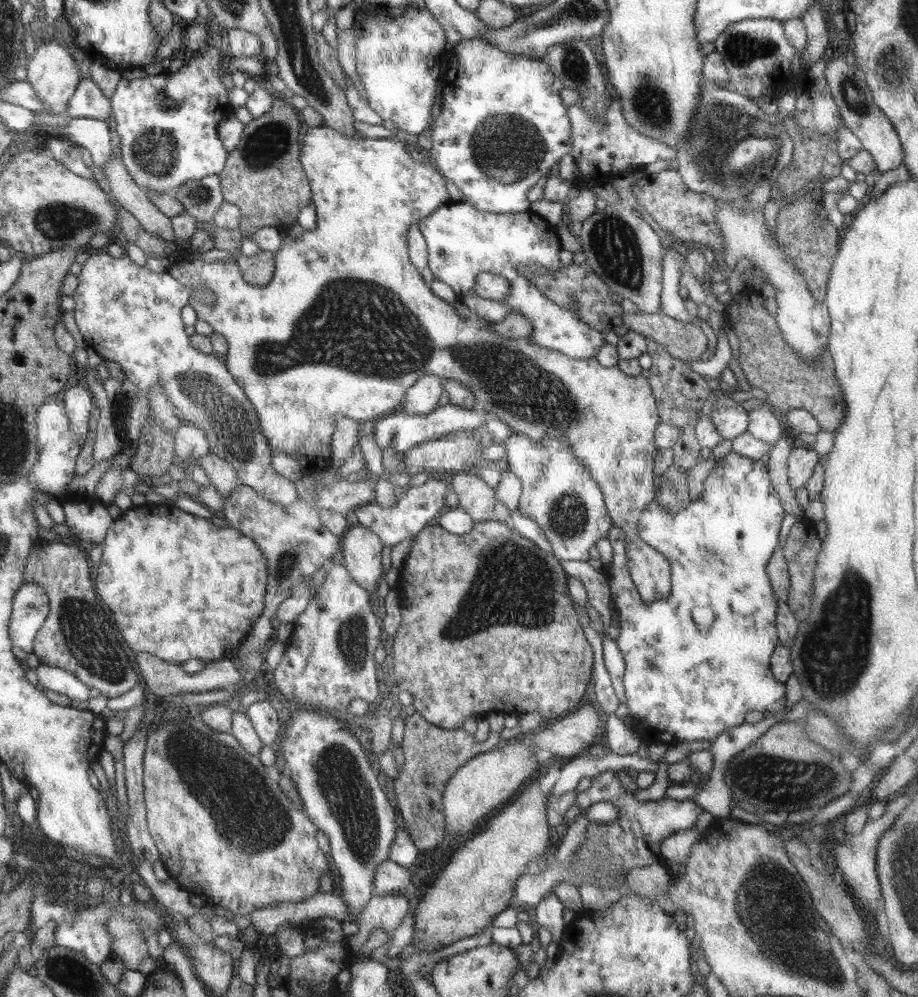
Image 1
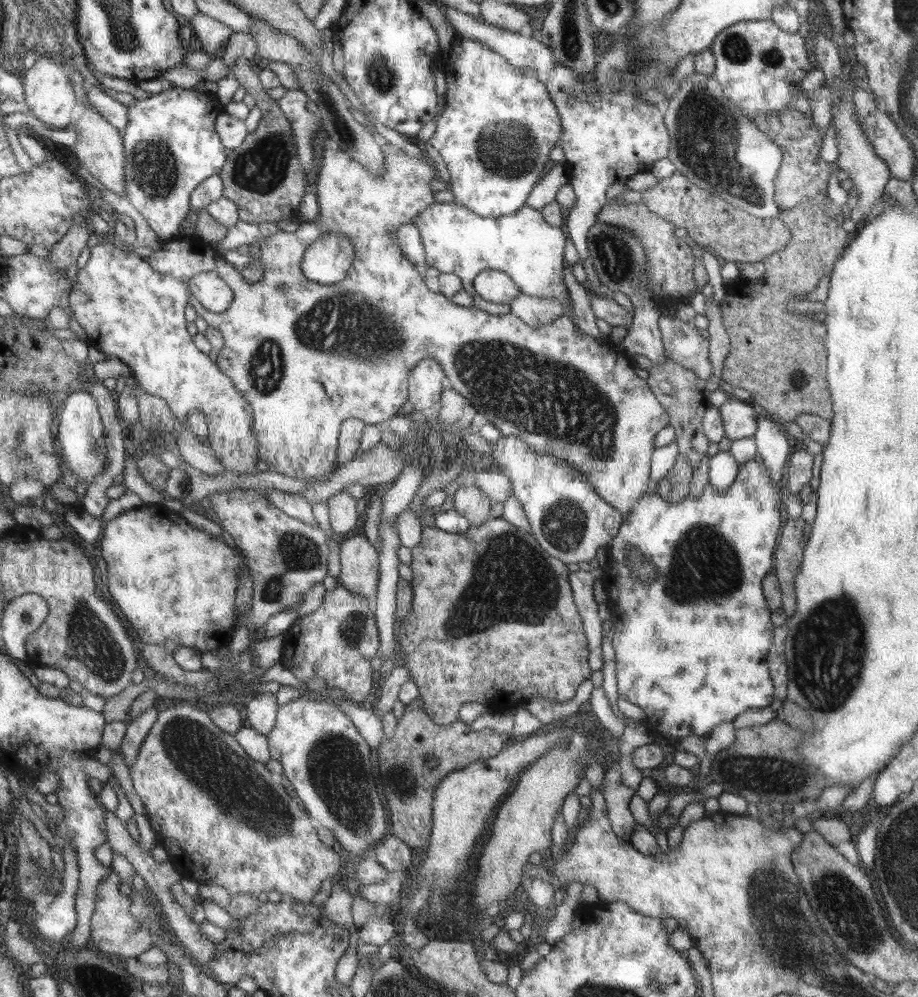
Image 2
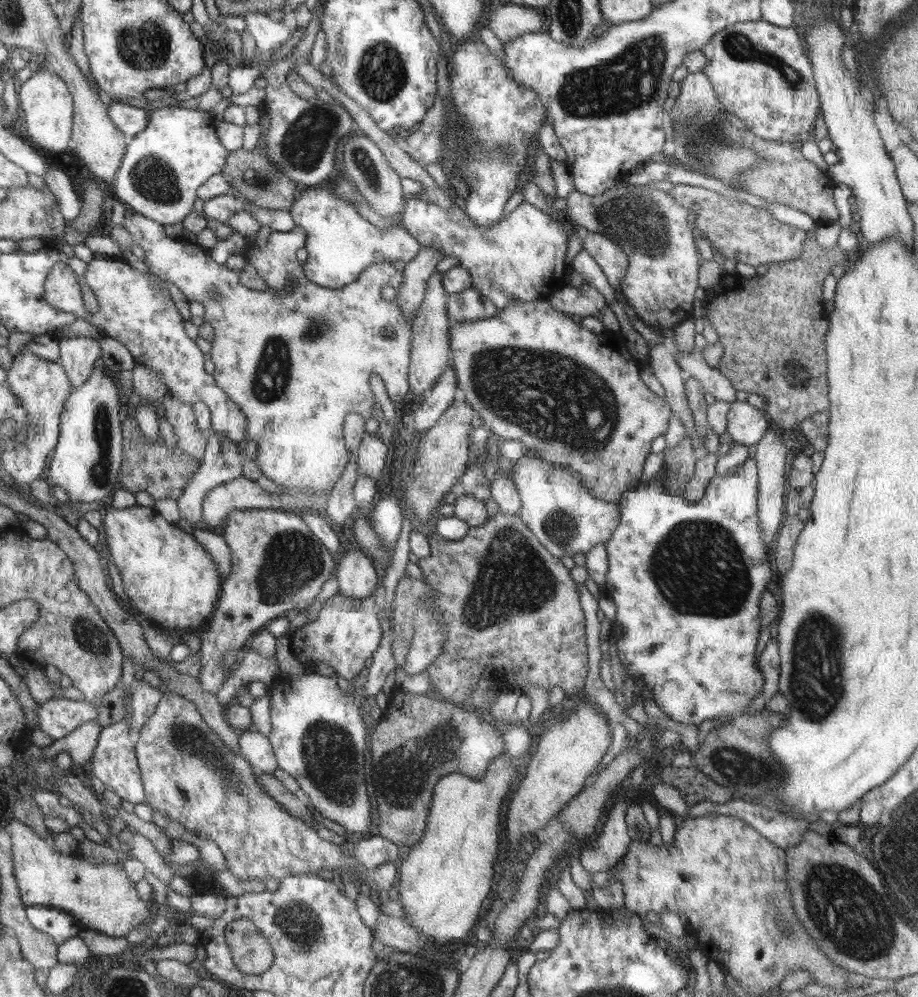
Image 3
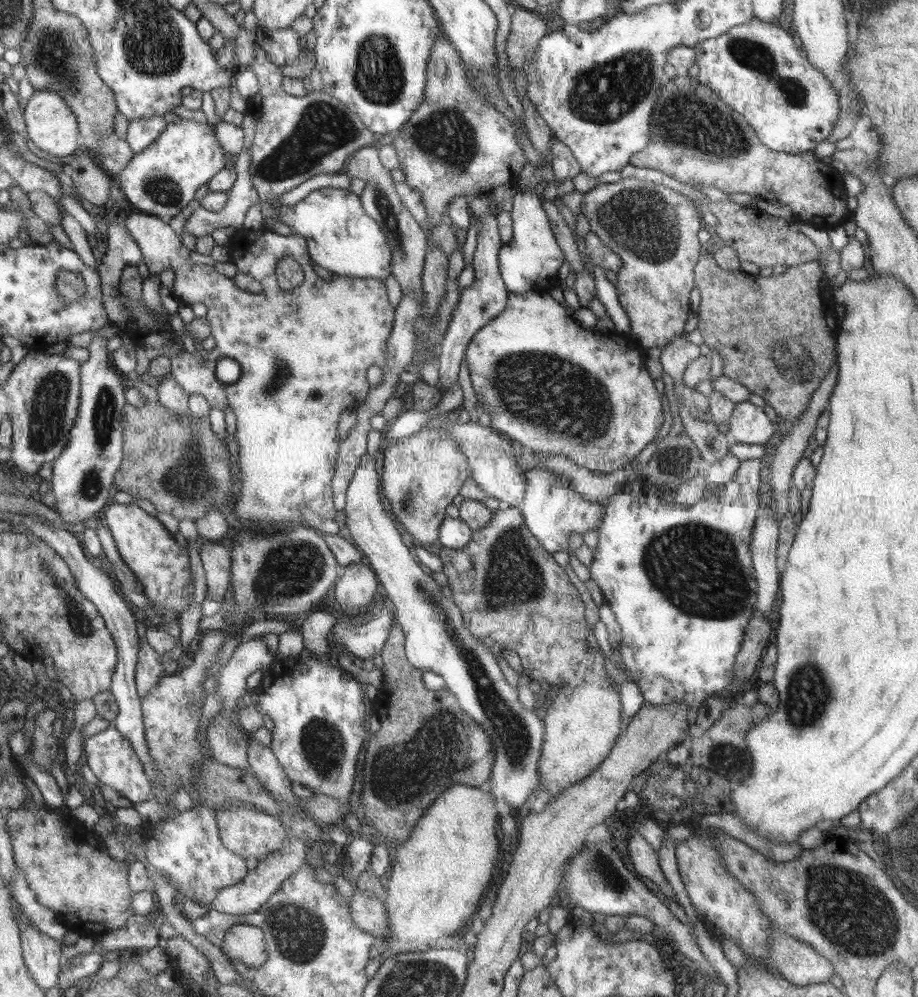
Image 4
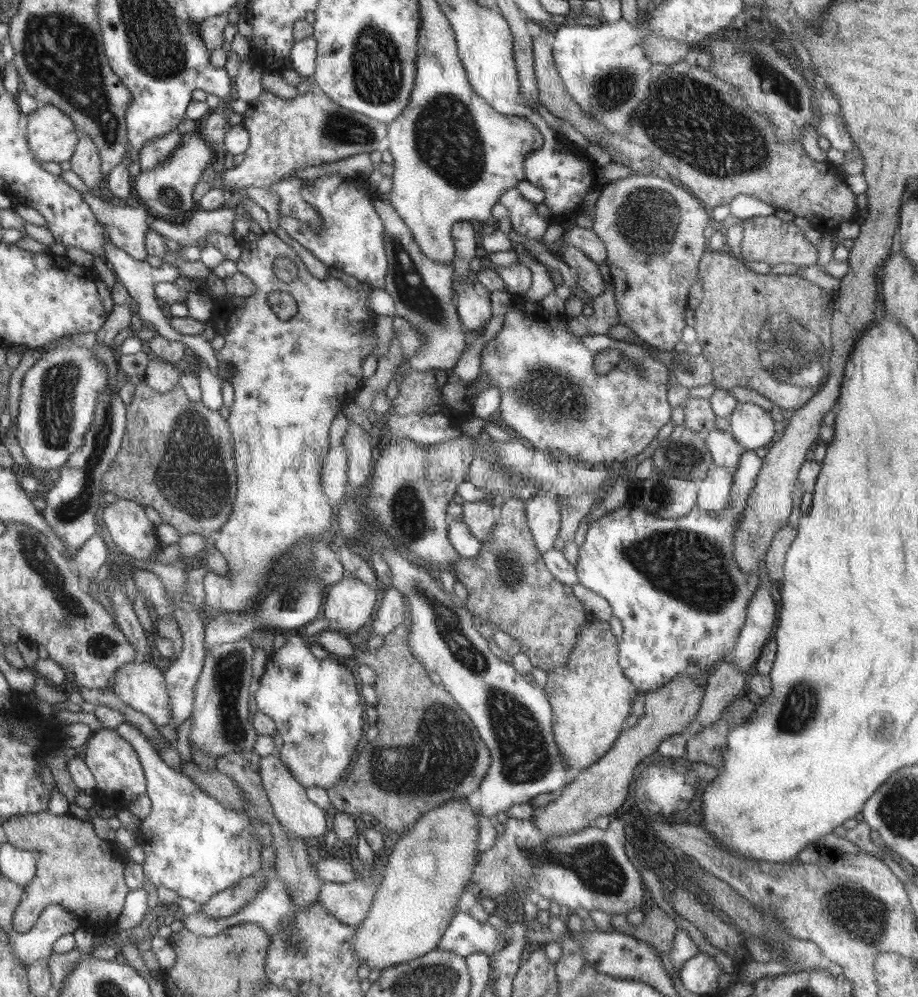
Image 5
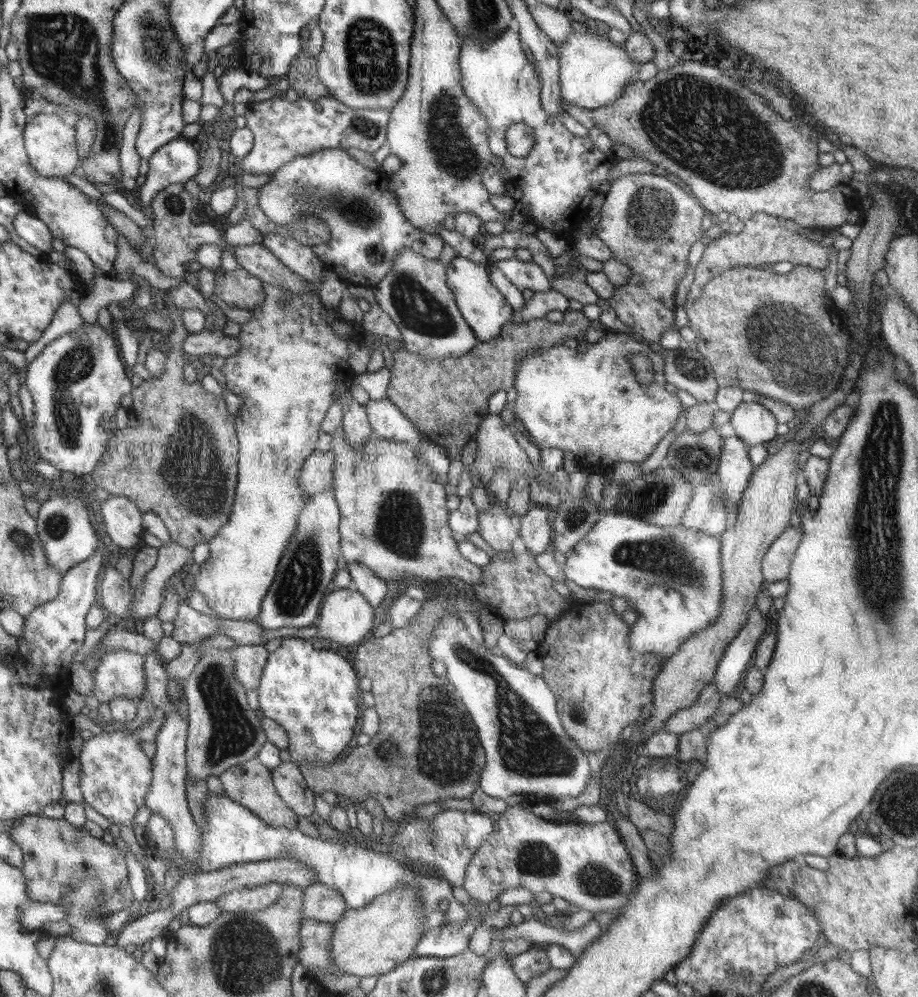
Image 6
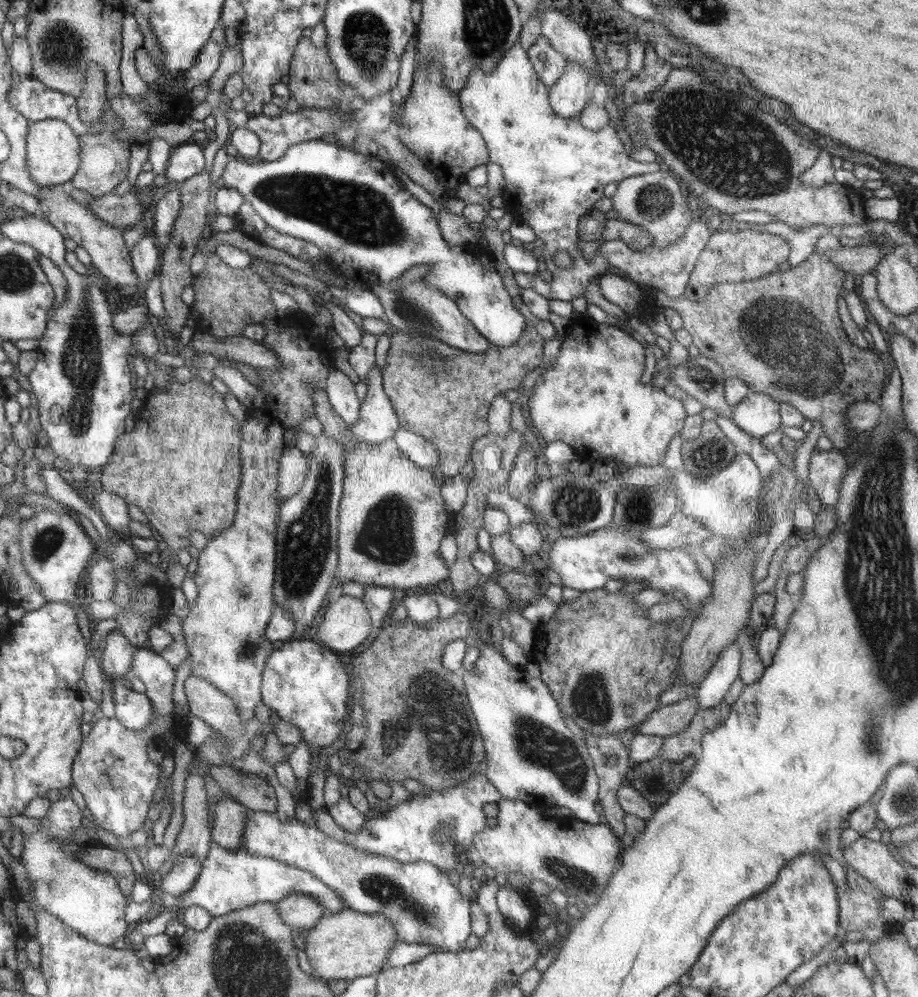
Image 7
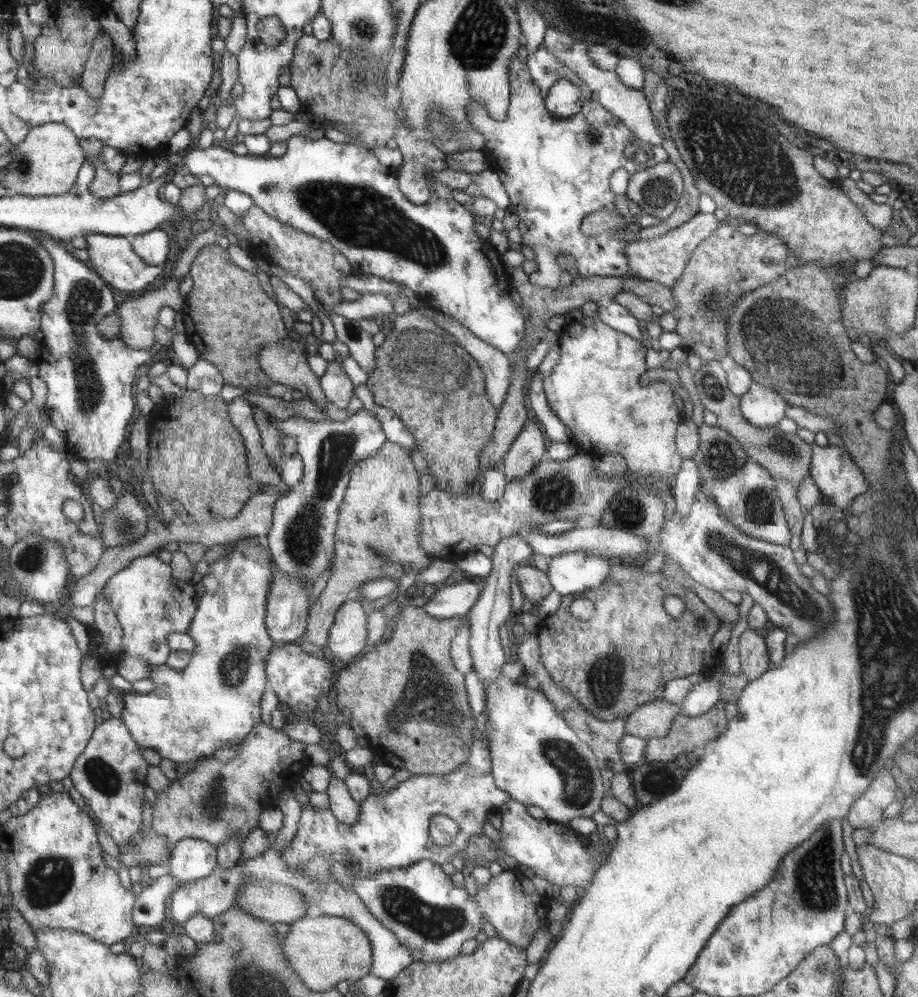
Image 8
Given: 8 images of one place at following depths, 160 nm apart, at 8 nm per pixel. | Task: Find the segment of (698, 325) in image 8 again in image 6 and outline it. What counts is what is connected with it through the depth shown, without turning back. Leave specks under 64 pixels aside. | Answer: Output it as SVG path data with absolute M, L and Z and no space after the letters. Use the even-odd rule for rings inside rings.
M756 213L745 221L744 229L739 233L731 233L726 230L711 248L706 245L707 255L700 259L695 266L694 280L688 292L688 301L698 301L700 294L717 274L723 273L732 267L759 267L760 264L774 264L774 262L791 262L794 265L810 266L815 269L823 269L828 266L828 246L820 246L810 239L790 231L784 222L775 215Z

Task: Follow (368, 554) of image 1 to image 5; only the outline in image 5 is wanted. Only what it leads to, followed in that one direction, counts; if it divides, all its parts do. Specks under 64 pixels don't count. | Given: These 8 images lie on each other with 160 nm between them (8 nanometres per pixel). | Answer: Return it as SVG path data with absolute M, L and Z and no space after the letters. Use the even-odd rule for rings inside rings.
M346 576L326 588L325 618L331 619L332 631L343 635L357 633L372 618L378 602L374 587L356 577Z

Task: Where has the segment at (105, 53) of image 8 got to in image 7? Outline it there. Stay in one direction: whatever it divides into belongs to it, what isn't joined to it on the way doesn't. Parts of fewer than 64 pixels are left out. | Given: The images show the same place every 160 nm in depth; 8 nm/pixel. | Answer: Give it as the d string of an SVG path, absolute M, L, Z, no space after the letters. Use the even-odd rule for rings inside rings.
M96 63L91 64L82 96L77 100L82 121L94 124L105 110L105 100L106 79L104 79L104 73L102 73L102 68L97 67Z

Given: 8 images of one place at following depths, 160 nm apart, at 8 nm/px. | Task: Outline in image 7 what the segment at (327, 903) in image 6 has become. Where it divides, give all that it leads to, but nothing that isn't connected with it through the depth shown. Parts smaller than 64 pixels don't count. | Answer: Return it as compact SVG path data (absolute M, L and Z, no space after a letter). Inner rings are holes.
M295 894L287 896L284 900L274 902L278 907L283 921L288 923L294 930L310 930L324 914L323 906L310 895Z

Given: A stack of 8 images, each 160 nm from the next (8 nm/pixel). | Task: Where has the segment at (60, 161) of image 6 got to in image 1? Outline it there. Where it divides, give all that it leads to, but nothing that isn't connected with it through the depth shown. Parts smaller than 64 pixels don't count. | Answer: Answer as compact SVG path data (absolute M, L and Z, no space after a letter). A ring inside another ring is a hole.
M46 39L42 46L36 48L32 56L27 57L24 65L27 71L26 81L35 88L39 98L45 102L50 114L66 115L70 100L75 96L76 84L80 81L80 72L70 56L70 52L56 40Z

